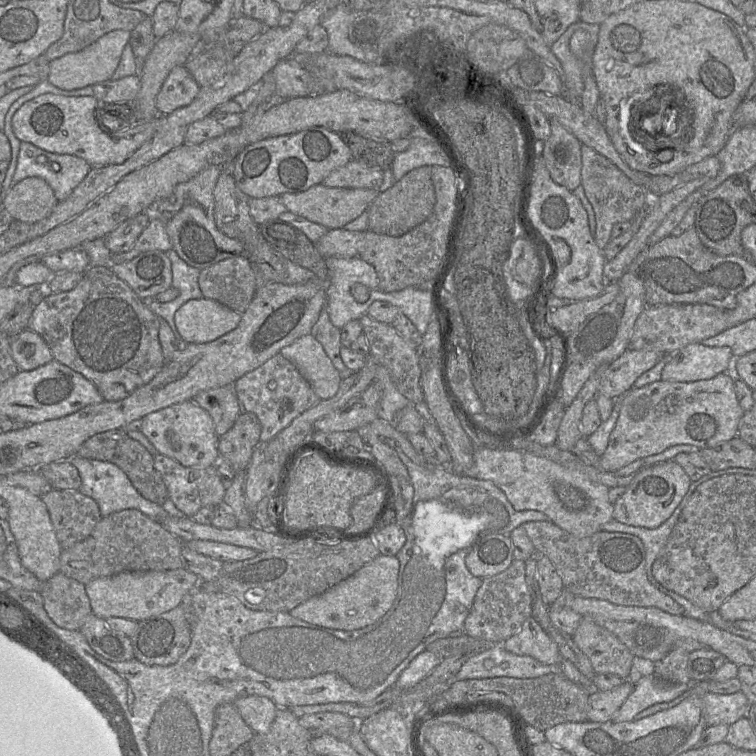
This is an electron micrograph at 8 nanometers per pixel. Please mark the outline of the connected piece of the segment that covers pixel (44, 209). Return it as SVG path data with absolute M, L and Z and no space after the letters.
M27 177L9 189L3 208L13 222L35 223L49 216L58 202L44 179Z

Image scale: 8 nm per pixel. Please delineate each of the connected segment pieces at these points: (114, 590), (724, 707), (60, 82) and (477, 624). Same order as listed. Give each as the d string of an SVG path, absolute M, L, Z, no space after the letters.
M185 567L165 571L121 572L86 584L92 614L102 619L122 617L142 621L182 604L183 597L199 586L200 578Z
M741 691L730 695L707 692L702 696L703 717L706 727L719 724L728 726L747 717L751 704Z
M114 30L79 52L69 53L50 61L49 82L63 90L76 90L110 80L120 63L130 36L131 32L129 31Z
M513 559L510 566L499 574L484 578L478 589L472 608L464 623L464 632L474 638L503 643L516 634L524 621L532 615L532 595L526 583L525 561Z

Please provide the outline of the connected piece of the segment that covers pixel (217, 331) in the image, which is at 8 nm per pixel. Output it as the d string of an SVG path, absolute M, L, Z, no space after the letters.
M212 299L189 300L175 314L175 324L188 344L212 342L234 330L241 314Z

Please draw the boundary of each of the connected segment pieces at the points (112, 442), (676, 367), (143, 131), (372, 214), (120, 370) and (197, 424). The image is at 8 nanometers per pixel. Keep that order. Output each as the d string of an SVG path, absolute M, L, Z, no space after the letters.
M124 428L99 433L85 441L77 455L86 459L108 461L118 466L134 488L146 499L162 506L169 499L167 487L154 466L154 456L139 442L127 436Z
M693 343L671 354L671 361L662 371L661 379L669 382L694 382L712 379L731 370L734 361L727 346L708 347Z
M52 93L42 94L25 102L12 118L15 136L21 142L31 143L43 150L57 154L75 155L92 167L124 163L157 131L161 116L138 122L125 130L111 131L101 120L104 113L94 96L69 97Z
M431 165L415 168L392 187L380 193L368 207L368 230L381 235L402 236L424 222L435 205L432 168Z
M90 266L85 271L83 279L74 289L55 294L48 293L36 305L29 322L29 328L43 338L51 350L54 360L83 375L87 380L94 384L104 400L113 402L128 397L137 388L149 383L166 362L159 342L160 320L161 319L150 310L147 302L141 300L124 281L119 279L113 273L110 266Z
M193 400L148 414L142 419L140 431L159 454L173 458L184 467L207 468L216 466L221 459L213 420Z

